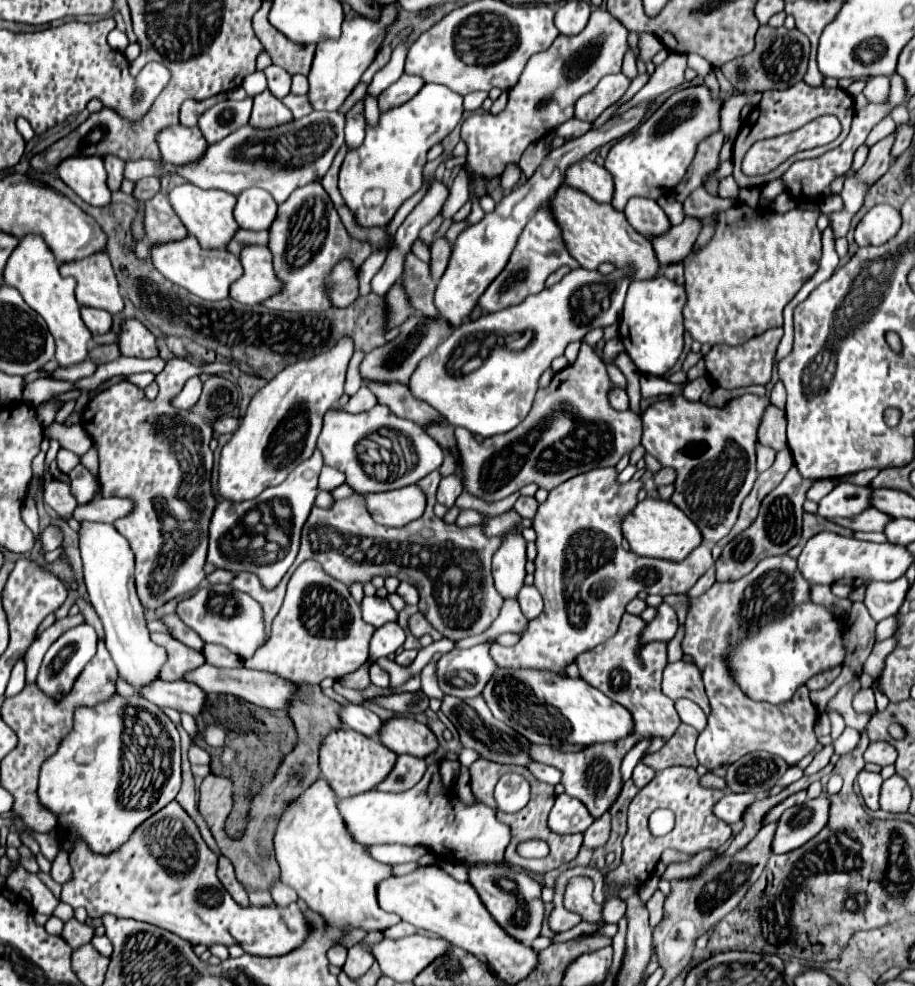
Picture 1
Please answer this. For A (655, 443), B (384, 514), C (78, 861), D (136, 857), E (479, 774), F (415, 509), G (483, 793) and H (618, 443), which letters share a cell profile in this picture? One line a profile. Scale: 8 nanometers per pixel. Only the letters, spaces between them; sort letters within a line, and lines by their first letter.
A
B F
C D
E G
H

